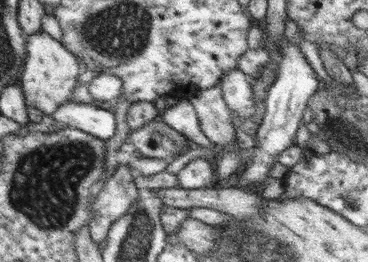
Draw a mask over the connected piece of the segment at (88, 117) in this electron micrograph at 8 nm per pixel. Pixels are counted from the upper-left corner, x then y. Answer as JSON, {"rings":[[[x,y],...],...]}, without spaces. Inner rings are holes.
{"rings":[[[66,101],[52,113],[52,117],[62,125],[82,130],[98,139],[110,139],[117,128],[111,107],[101,104]]]}

